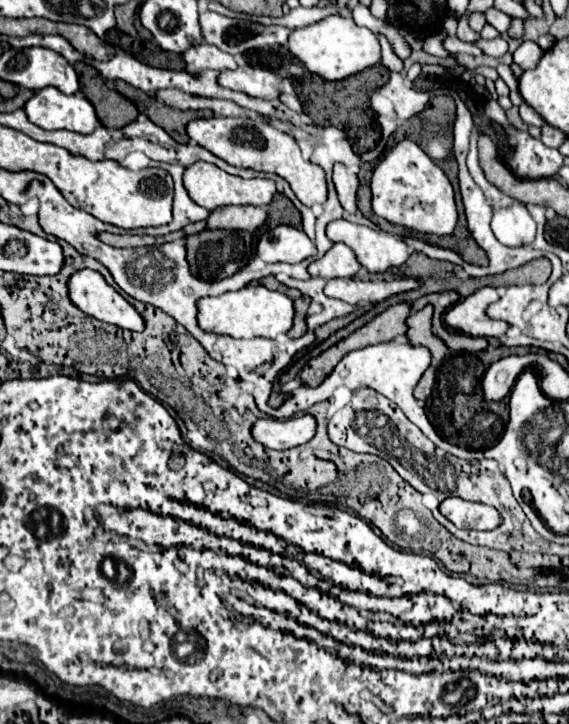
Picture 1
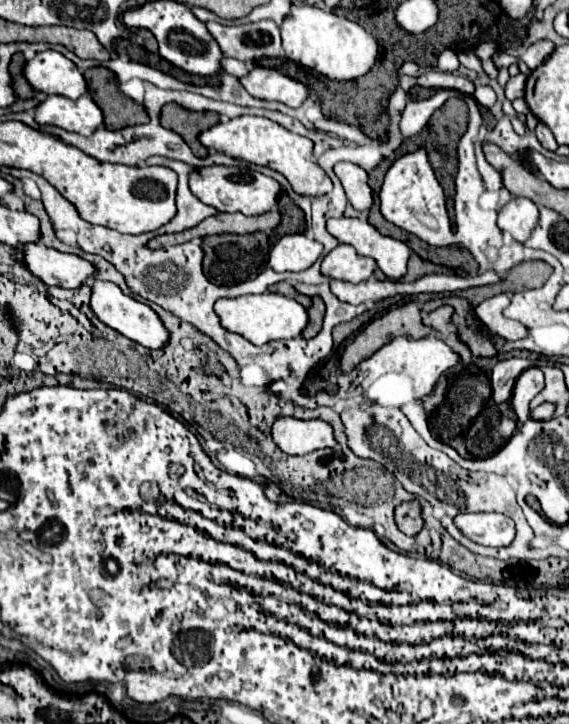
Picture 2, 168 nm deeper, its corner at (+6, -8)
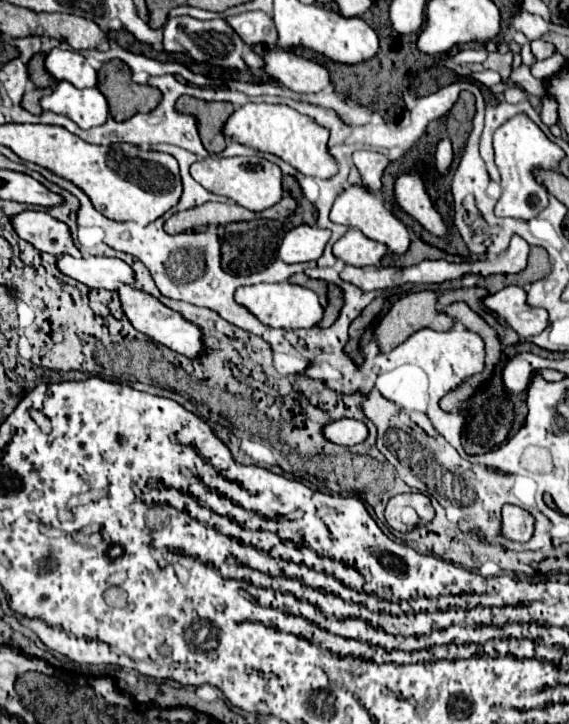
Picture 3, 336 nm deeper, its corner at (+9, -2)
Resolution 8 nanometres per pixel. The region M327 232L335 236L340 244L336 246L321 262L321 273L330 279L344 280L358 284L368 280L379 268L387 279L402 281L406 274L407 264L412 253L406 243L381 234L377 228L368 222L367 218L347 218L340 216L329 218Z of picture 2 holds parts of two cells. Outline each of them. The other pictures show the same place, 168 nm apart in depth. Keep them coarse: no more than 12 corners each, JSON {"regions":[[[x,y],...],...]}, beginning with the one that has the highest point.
{"regions":[[[329,218],[327,232],[402,281],[412,253],[367,218]],[[338,244],[321,262],[323,276],[352,284],[368,280],[374,258]]]}

